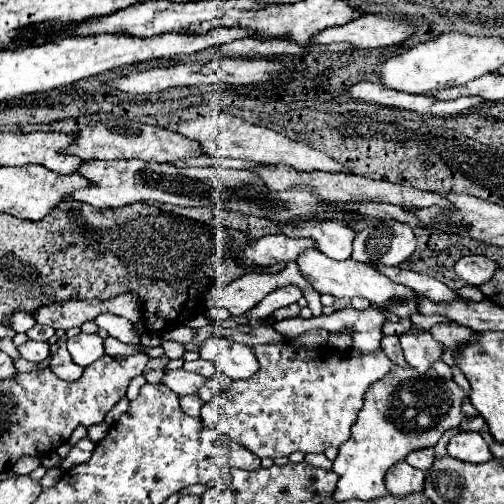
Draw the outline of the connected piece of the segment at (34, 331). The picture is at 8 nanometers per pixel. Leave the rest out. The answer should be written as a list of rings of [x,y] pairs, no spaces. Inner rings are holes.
[[[35,324],[31,330],[27,330],[27,336],[31,338],[31,340],[49,340],[51,336],[55,334],[55,330],[51,330],[51,328],[47,328],[47,326],[41,326],[41,324]]]

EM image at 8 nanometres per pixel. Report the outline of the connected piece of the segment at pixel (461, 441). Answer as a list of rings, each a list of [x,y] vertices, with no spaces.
[[[461,432],[449,440],[447,446],[449,456],[465,462],[487,462],[493,458],[487,442],[481,438],[479,432]]]

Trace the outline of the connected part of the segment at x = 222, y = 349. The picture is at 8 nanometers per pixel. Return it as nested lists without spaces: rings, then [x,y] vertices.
[[[223,336],[209,338],[199,348],[199,356],[203,360],[213,362],[223,374],[227,374],[233,380],[251,378],[259,368],[257,360],[253,356],[253,348],[233,342],[233,340],[227,340]]]

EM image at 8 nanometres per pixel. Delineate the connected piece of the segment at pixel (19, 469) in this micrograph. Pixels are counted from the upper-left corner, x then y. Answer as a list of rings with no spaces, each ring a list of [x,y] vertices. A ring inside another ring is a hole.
[[[23,456],[23,458],[19,458],[15,464],[13,464],[13,468],[11,468],[11,472],[15,472],[15,474],[31,474],[37,466],[39,466],[41,462],[39,462],[39,458],[35,456]]]

